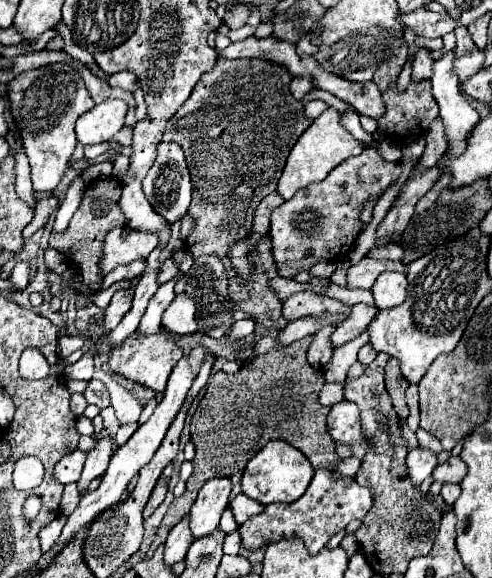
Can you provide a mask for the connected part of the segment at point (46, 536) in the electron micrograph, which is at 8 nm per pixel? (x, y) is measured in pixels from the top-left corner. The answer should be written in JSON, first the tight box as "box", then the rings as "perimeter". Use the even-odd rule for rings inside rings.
{"box":[38,514,68,552],"perimeter":[[[60,514],[58,518],[54,518],[54,522],[52,522],[52,524],[44,526],[44,528],[40,530],[38,538],[40,538],[40,544],[42,544],[42,552],[46,552],[46,550],[56,542],[56,538],[58,538],[58,536],[60,536],[60,532],[62,532],[62,526],[66,524],[66,518],[68,518],[68,516]]]}

